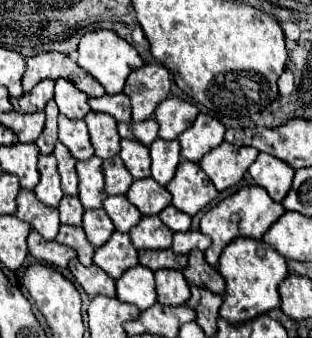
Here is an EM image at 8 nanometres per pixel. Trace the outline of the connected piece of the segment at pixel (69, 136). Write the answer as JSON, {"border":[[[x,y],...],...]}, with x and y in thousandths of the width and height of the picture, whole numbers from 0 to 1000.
{"border":[[[189,343],[189,420],[221,438],[247,473],[279,473],[298,462],[298,432],[285,420],[285,391],[272,355],[221,355]]]}

